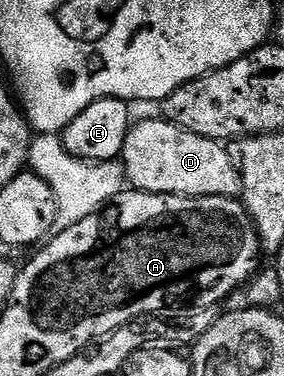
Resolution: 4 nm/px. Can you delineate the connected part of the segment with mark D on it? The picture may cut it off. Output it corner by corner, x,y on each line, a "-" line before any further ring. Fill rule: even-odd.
162,117
132,126
125,137
121,162
126,182
150,195
234,196
239,185
239,172
220,140
189,133

